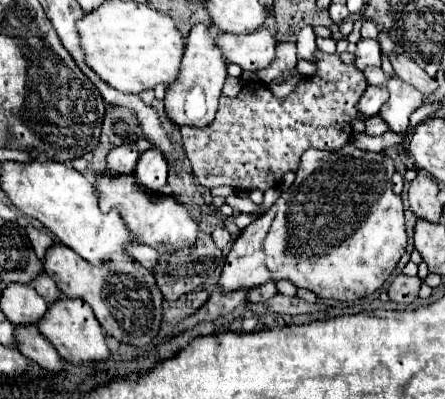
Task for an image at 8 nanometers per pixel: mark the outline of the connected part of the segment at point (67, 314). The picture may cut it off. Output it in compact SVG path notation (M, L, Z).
M59 299L53 305L49 305L45 317L41 319L39 325L41 335L45 335L53 347L57 349L57 353L73 365L85 365L85 363L93 363L93 361L107 361L109 359L109 347L105 343L105 335L103 329L99 325L99 321L93 315L93 309L89 309L89 305L85 305L79 299Z

